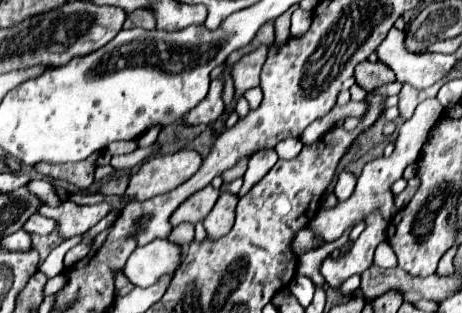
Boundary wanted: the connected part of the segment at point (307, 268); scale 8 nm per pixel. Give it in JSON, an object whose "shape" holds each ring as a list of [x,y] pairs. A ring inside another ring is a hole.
{"shape":[[[351,228],[335,242],[325,243],[316,250],[311,250],[300,256],[297,264],[297,274],[309,277],[316,286],[323,288],[326,282],[320,274],[321,263],[335,249],[341,249],[349,241],[350,232]]]}

